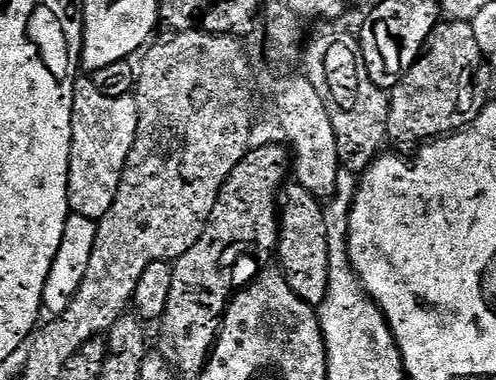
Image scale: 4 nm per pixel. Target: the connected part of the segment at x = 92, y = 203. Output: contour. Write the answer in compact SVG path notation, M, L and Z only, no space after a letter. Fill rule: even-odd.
M78 76L73 92L73 130L71 131L71 155L69 156L69 182L67 195L72 212L98 222L119 191L121 176L135 135L139 127L139 107L136 96L112 97L103 95L92 79Z

